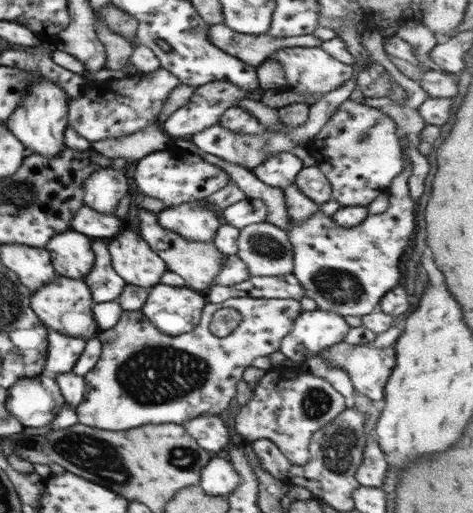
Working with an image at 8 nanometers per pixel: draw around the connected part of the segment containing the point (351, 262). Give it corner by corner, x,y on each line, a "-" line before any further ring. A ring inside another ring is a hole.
399,138
404,171
396,175
389,187
389,207
379,215
368,215
358,226
340,227
332,217
324,215
320,209
302,222
292,222
288,218
287,238
293,249
292,275
304,289
304,295
312,299
322,311
336,312
342,317
358,317
375,311
380,298
402,282
398,265
400,257
406,257
410,243
410,233
414,231
416,203
409,198
407,180
410,163
404,153
406,138

